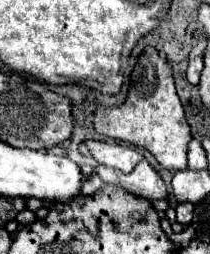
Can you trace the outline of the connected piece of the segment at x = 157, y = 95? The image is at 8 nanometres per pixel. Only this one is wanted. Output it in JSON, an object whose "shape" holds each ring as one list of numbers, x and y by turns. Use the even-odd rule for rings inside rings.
{"shape":[[147,47,137,61,127,101,119,107,101,107,95,113,93,125,95,131,105,137,147,149,163,169,187,169,187,145,191,141,189,123,185,119,183,105,175,93,171,65,153,47]]}

